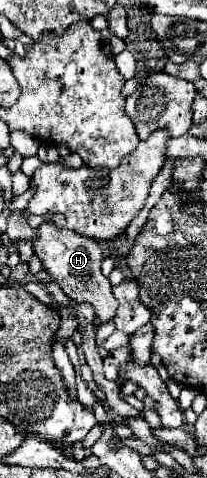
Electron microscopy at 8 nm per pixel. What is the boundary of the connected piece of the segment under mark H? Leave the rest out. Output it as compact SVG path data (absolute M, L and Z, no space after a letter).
M41 225L39 237L33 241L33 249L37 257L43 261L43 267L53 277L53 281L65 291L65 295L77 303L89 303L95 309L95 325L101 327L103 323L115 317L117 299L111 293L109 279L101 273L103 249L99 241L83 237L69 229L57 229L55 225Z

